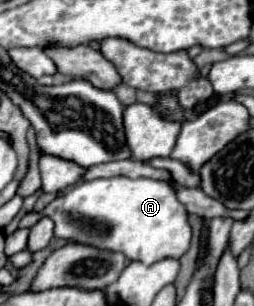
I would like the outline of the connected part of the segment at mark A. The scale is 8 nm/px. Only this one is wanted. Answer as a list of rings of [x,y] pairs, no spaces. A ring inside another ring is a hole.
[[[145,177],[79,181],[67,191],[59,193],[43,211],[27,213],[21,219],[19,228],[33,227],[43,215],[53,219],[55,237],[71,239],[99,249],[121,251],[129,261],[143,261],[147,265],[165,257],[179,259],[189,249],[191,241],[187,211],[179,203],[173,187],[165,181]]]

